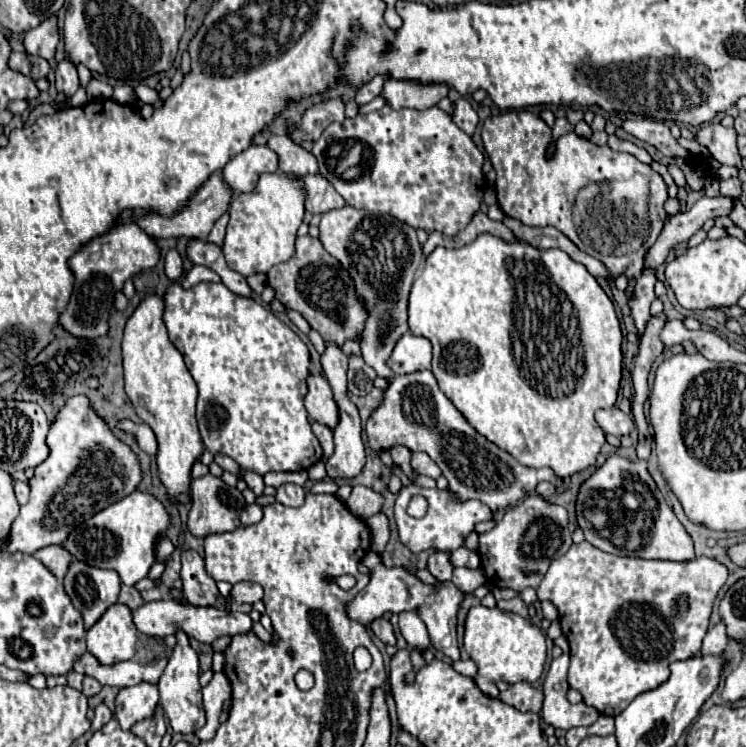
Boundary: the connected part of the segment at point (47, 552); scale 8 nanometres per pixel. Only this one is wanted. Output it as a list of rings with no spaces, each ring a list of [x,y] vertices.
[[[51,545],[51,547],[43,547],[39,551],[33,553],[33,557],[37,557],[43,565],[47,565],[51,569],[51,573],[61,581],[67,573],[67,567],[71,563],[71,553],[63,551],[61,545]]]

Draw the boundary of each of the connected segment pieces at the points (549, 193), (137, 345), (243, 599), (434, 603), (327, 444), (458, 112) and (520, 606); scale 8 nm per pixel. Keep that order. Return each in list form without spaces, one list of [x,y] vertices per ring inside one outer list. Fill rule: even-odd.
[[[507,111],[507,113],[501,113],[501,115],[489,117],[485,121],[485,125],[483,125],[481,137],[483,137],[483,147],[485,147],[485,151],[487,151],[487,155],[489,155],[491,163],[493,163],[493,169],[497,171],[495,189],[497,189],[497,199],[499,199],[499,189],[501,189],[499,207],[503,209],[503,213],[513,217],[513,219],[519,219],[521,223],[525,223],[529,227],[553,225],[561,233],[565,233],[579,249],[583,249],[585,245],[579,239],[573,220],[573,211],[571,211],[571,203],[575,203],[577,191],[583,189],[587,183],[613,179],[617,173],[625,173],[625,175],[645,173],[649,177],[651,235],[645,241],[645,245],[639,251],[635,251],[631,255],[621,255],[621,257],[599,255],[599,253],[591,251],[611,273],[625,275],[629,279],[625,295],[627,295],[627,299],[633,299],[635,279],[643,269],[645,253],[655,243],[657,235],[661,233],[661,229],[663,229],[663,225],[667,221],[667,213],[663,209],[663,203],[667,199],[667,185],[665,185],[663,177],[659,173],[655,173],[649,165],[637,161],[635,157],[631,157],[627,153],[615,153],[607,145],[599,147],[599,145],[591,143],[589,139],[579,137],[573,131],[557,139],[555,151],[547,159],[547,149],[549,149],[549,145],[553,141],[553,131],[539,117],[539,113],[531,113],[531,111]],[[607,161],[611,165],[609,173],[607,173]],[[565,177],[571,177],[571,181],[569,179],[565,181]]]
[[[147,295],[125,325],[123,337],[125,391],[135,405],[137,415],[147,423],[159,441],[157,469],[159,479],[175,501],[187,501],[191,467],[203,453],[203,441],[195,423],[197,387],[191,379],[181,353],[167,337],[163,327],[163,295]]]
[[[237,583],[231,589],[231,599],[235,603],[255,603],[263,599],[263,587],[259,583]]]
[[[369,551],[363,557],[363,563],[369,567],[371,581],[369,585],[355,597],[353,603],[349,603],[347,611],[351,619],[357,619],[363,625],[369,625],[377,617],[381,617],[385,611],[389,613],[401,613],[401,611],[415,611],[423,623],[427,625],[427,631],[431,635],[431,645],[451,657],[452,661],[460,659],[460,650],[457,641],[457,611],[461,601],[465,599],[465,593],[453,587],[451,583],[439,583],[439,585],[425,585],[419,581],[419,577],[409,567],[385,567],[381,563],[381,557],[373,551]]]
[[[315,421],[311,423],[311,427],[313,427],[313,433],[315,433],[315,437],[319,439],[323,451],[325,451],[325,457],[323,457],[323,459],[329,459],[331,453],[333,453],[333,431],[331,431],[327,425],[315,423]]]
[[[459,99],[455,101],[455,113],[453,113],[453,121],[457,127],[461,127],[467,135],[473,135],[475,127],[477,127],[477,113],[473,111],[473,107],[469,105],[469,101]]]
[[[521,597],[507,599],[507,601],[497,601],[497,607],[503,609],[503,611],[511,611],[511,613],[517,613],[521,617],[527,617],[527,605],[523,603]]]

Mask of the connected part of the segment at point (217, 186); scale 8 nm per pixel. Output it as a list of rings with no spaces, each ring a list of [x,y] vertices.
[[[217,171],[213,173],[207,183],[197,191],[197,195],[189,201],[187,209],[175,217],[161,217],[161,215],[153,215],[153,213],[147,213],[145,217],[141,219],[135,219],[131,215],[131,211],[125,211],[121,215],[121,223],[129,223],[129,221],[135,221],[139,227],[143,227],[151,237],[155,239],[161,239],[161,237],[187,237],[187,239],[201,239],[205,241],[209,231],[213,229],[215,221],[227,213],[229,209],[229,203],[231,203],[231,197],[233,197],[233,191],[231,187],[227,187],[227,183],[223,183],[223,173]]]

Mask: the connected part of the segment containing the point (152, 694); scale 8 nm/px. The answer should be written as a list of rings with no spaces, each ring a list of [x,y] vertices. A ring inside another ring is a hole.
[[[137,683],[135,687],[123,687],[117,693],[115,719],[119,721],[121,729],[131,729],[135,721],[151,717],[157,703],[159,691],[153,683]]]

